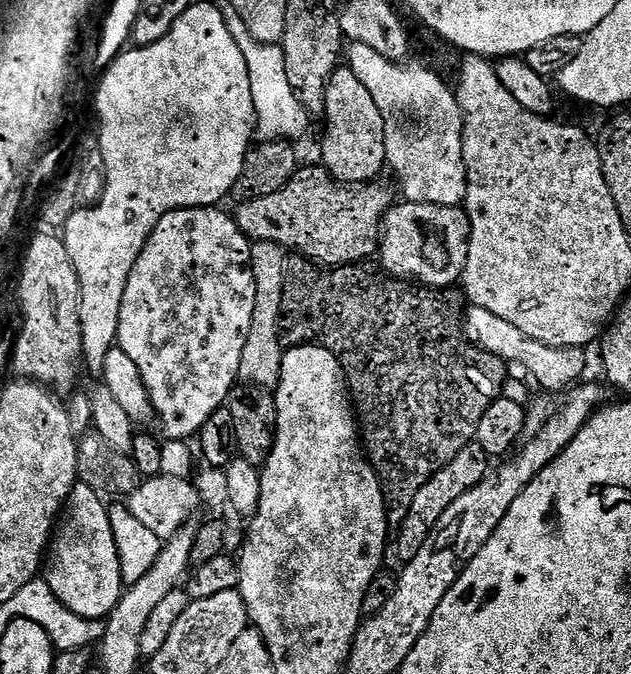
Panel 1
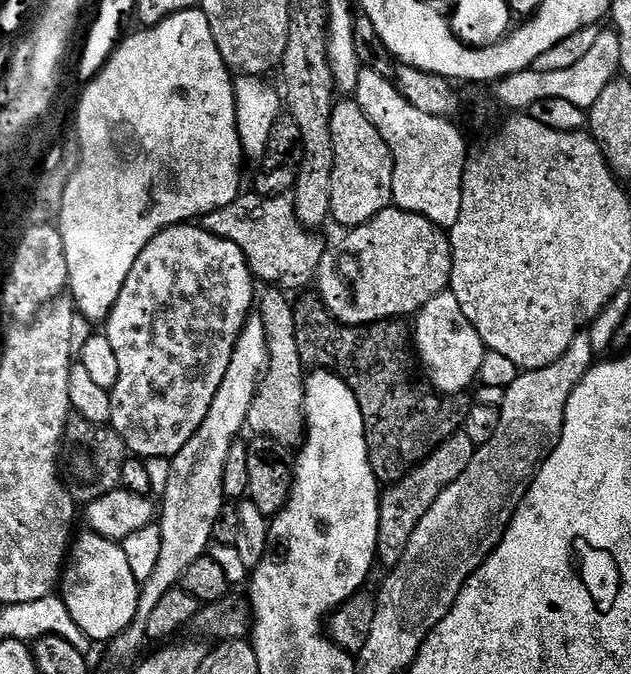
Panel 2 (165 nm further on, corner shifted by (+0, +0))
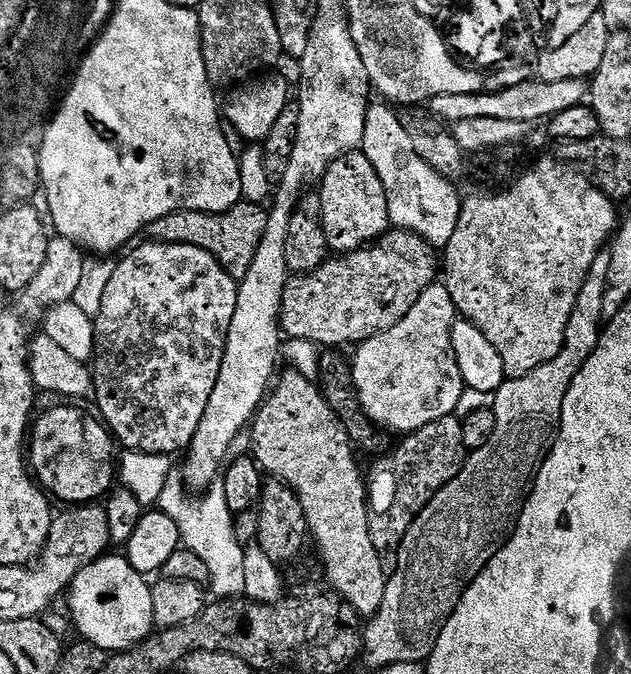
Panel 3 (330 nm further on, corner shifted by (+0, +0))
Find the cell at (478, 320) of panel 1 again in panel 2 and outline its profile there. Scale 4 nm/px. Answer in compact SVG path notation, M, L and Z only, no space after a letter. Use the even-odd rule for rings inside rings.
M450 290L430 298L430 302L426 302L426 306L416 313L414 323L416 323L416 332L414 328L416 352L420 355L429 378L432 379L431 387L440 394L467 393L469 391L467 388L471 389L477 383L486 349L470 318L462 314L458 298L454 298Z

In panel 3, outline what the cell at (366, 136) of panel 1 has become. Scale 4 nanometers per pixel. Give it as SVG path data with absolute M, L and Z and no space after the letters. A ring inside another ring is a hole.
M363 151L348 152L341 160L335 160L326 170L324 179L319 181L318 195L322 202L326 242L333 253L357 252L389 231L386 190L382 178L378 178L378 170L370 166L370 158L366 158Z

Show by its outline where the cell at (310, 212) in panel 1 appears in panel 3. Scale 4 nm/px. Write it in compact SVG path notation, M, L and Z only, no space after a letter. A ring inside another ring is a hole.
M238 202L225 212L175 212L166 214L166 218L158 218L146 232L157 244L189 244L206 250L206 254L214 254L216 261L224 267L230 278L241 281L250 270L250 262L254 262L254 254L258 254L258 242L266 230L267 211L261 205Z

